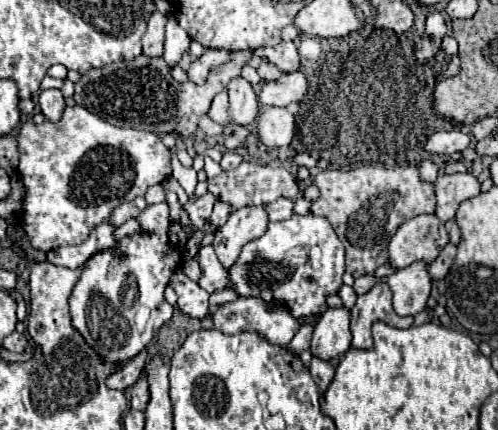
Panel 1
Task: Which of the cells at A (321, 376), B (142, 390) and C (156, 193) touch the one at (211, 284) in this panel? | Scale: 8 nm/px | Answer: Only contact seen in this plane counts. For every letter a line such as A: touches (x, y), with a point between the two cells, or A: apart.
A: apart
B: apart
C: apart

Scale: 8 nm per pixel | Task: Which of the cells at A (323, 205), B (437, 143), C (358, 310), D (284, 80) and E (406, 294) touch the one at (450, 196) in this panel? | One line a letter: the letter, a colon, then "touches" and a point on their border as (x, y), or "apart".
A: touches (435, 197)
B: apart
C: apart
D: apart
E: apart

